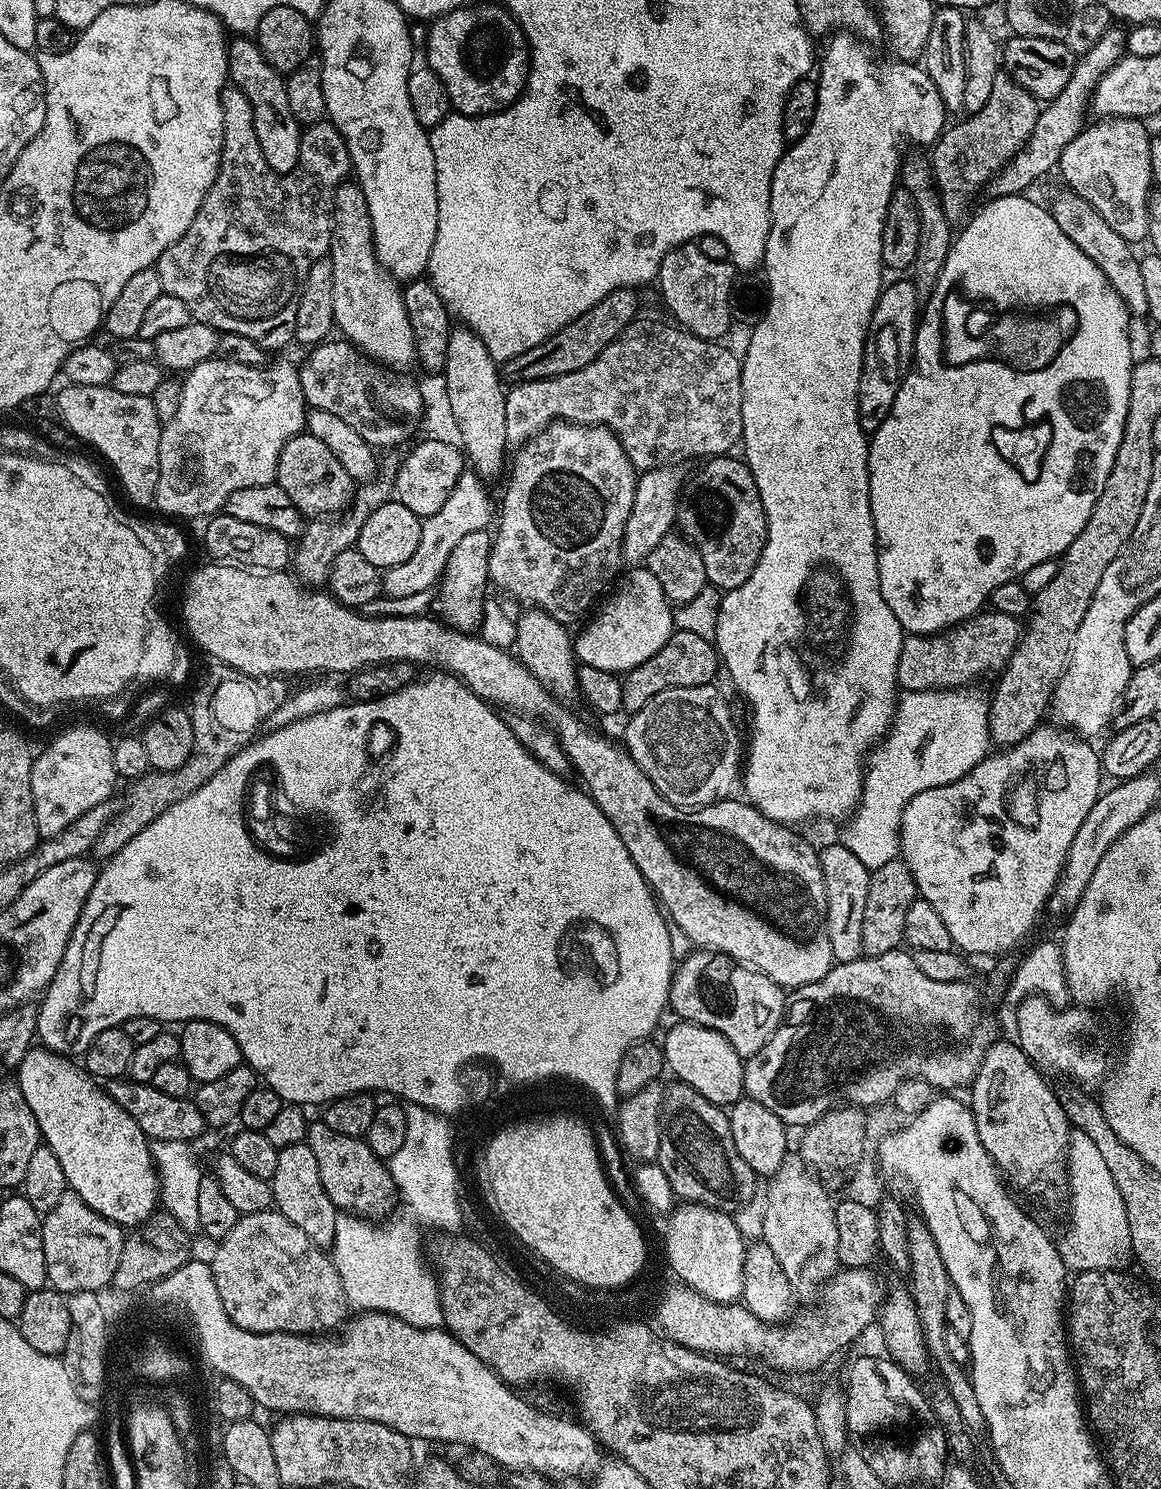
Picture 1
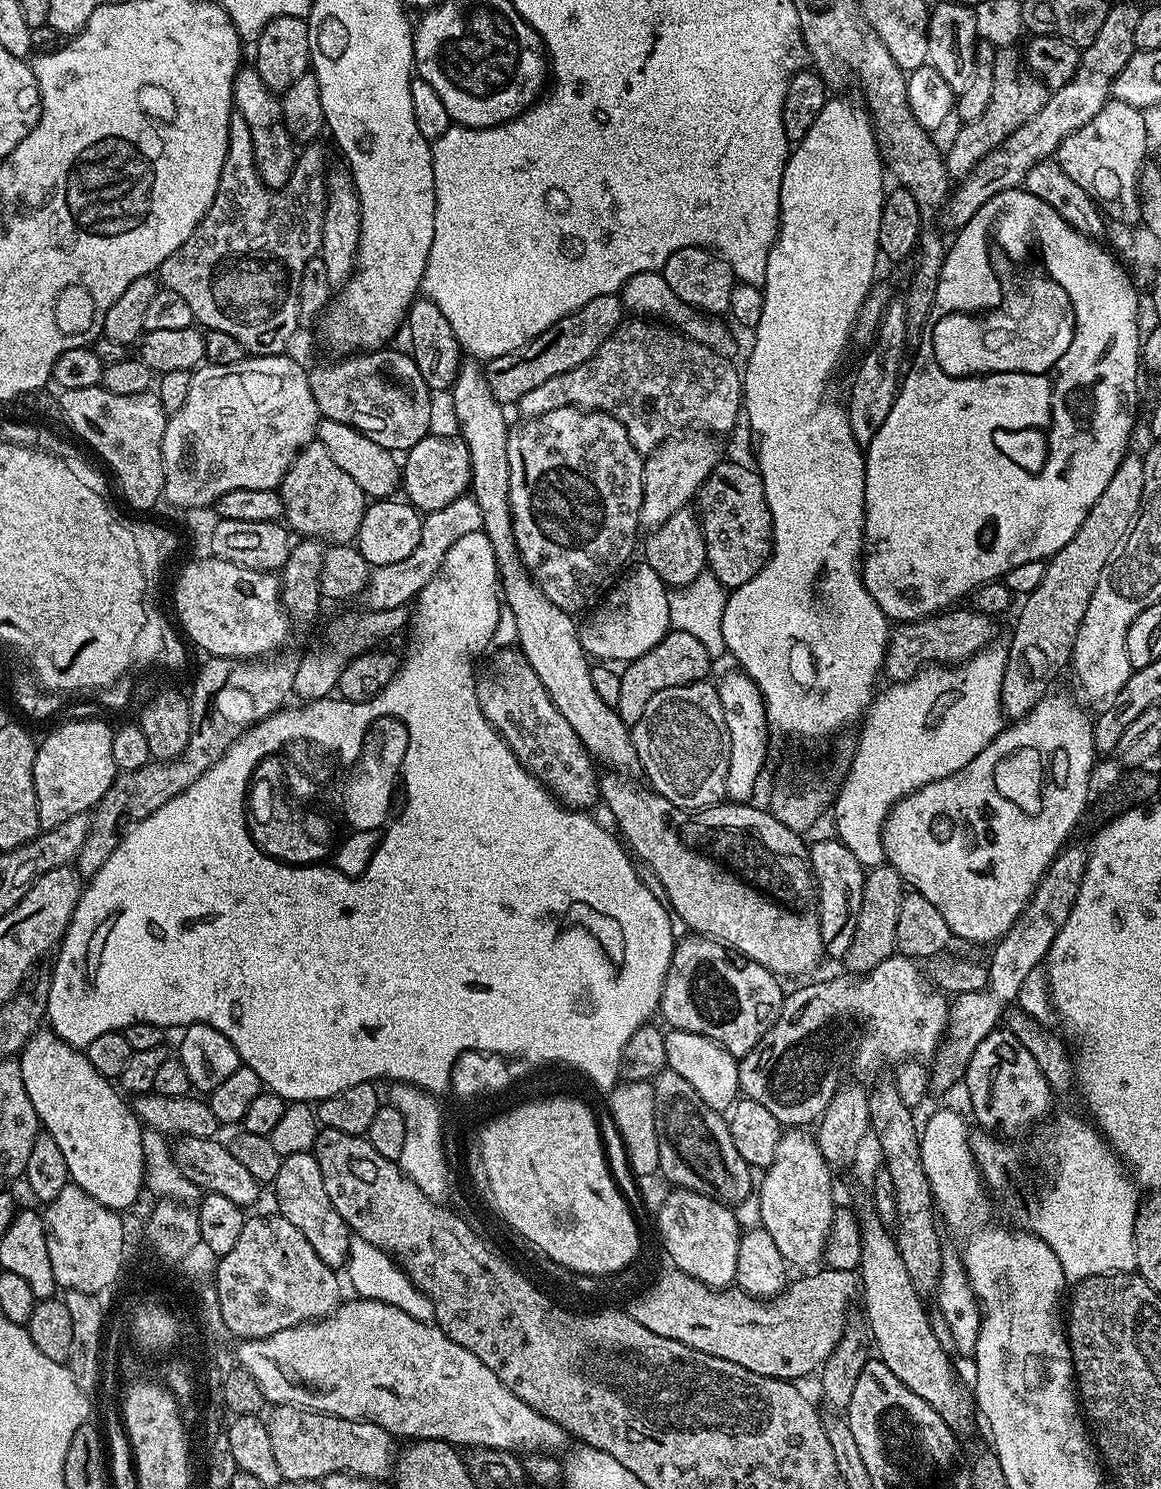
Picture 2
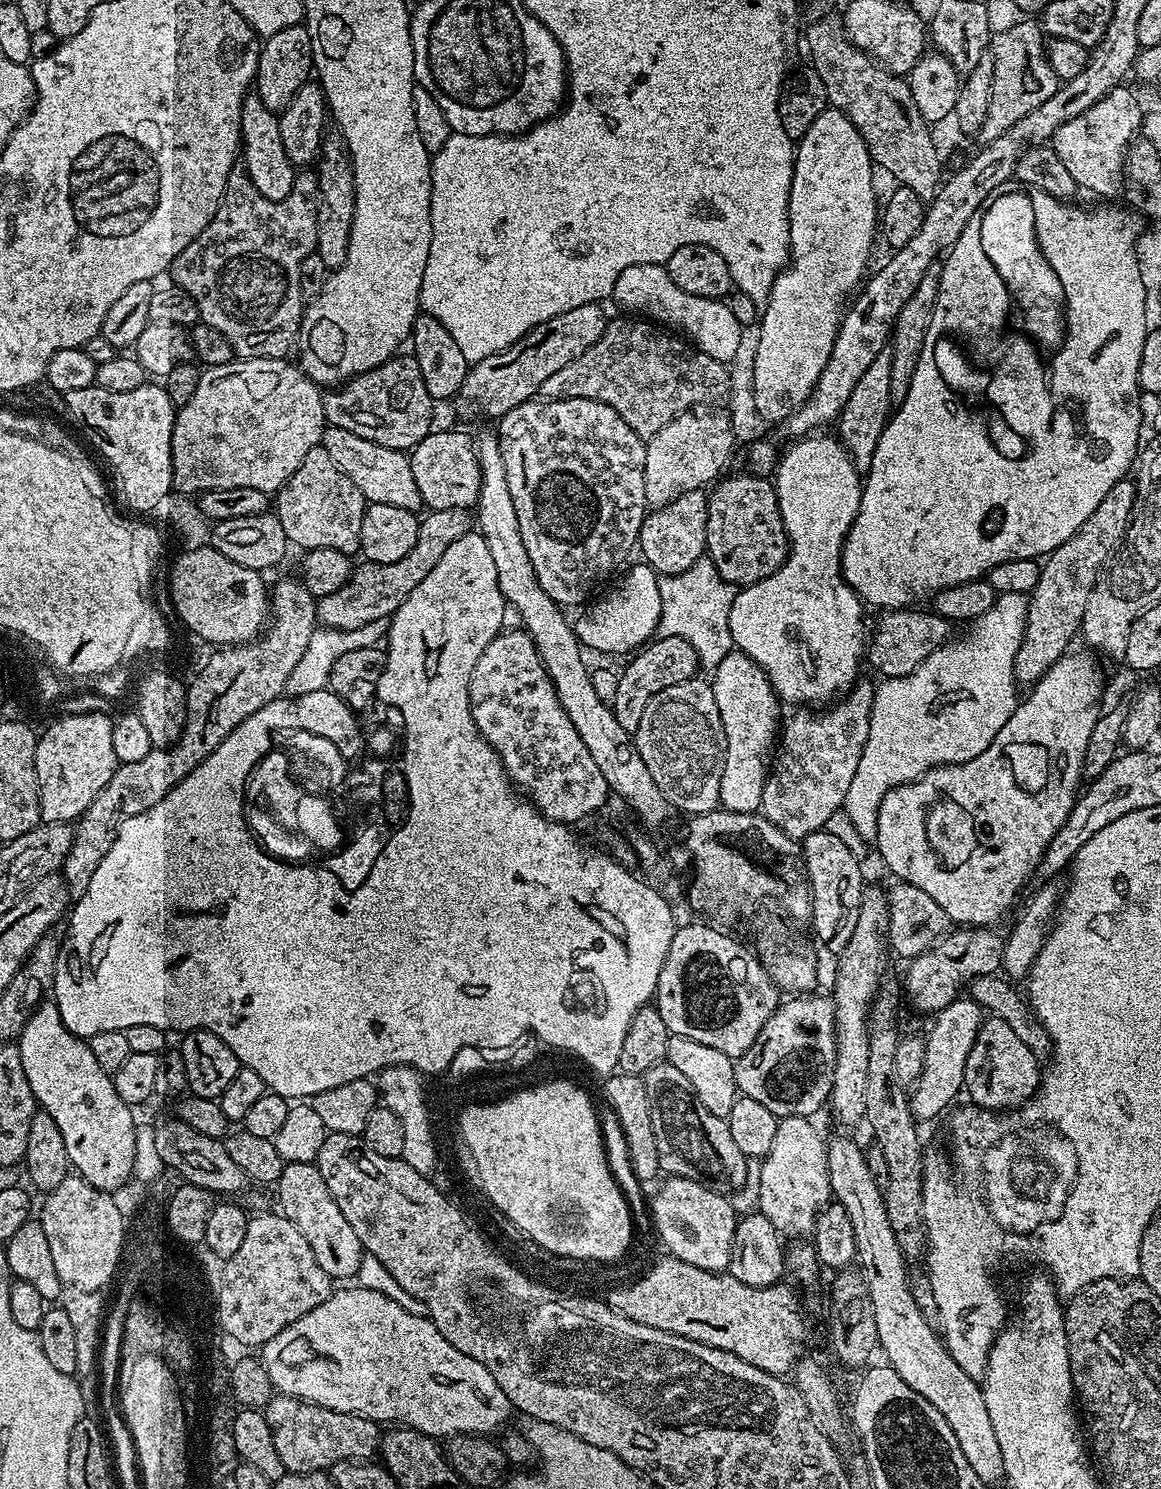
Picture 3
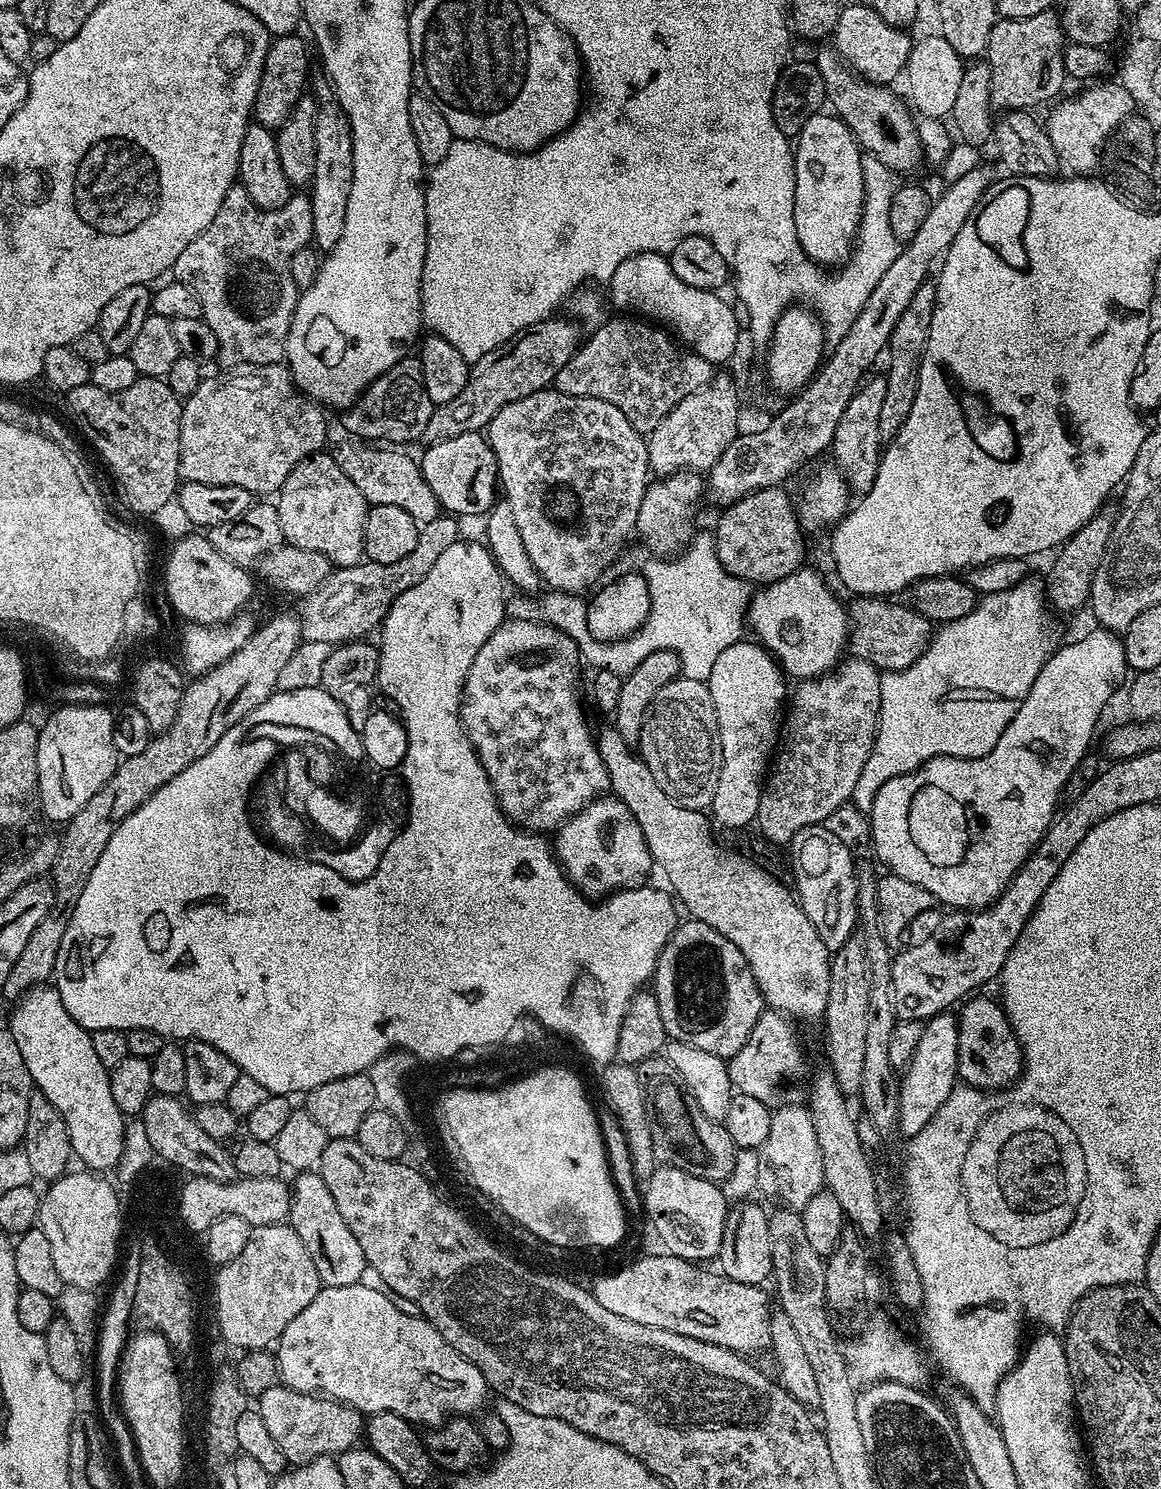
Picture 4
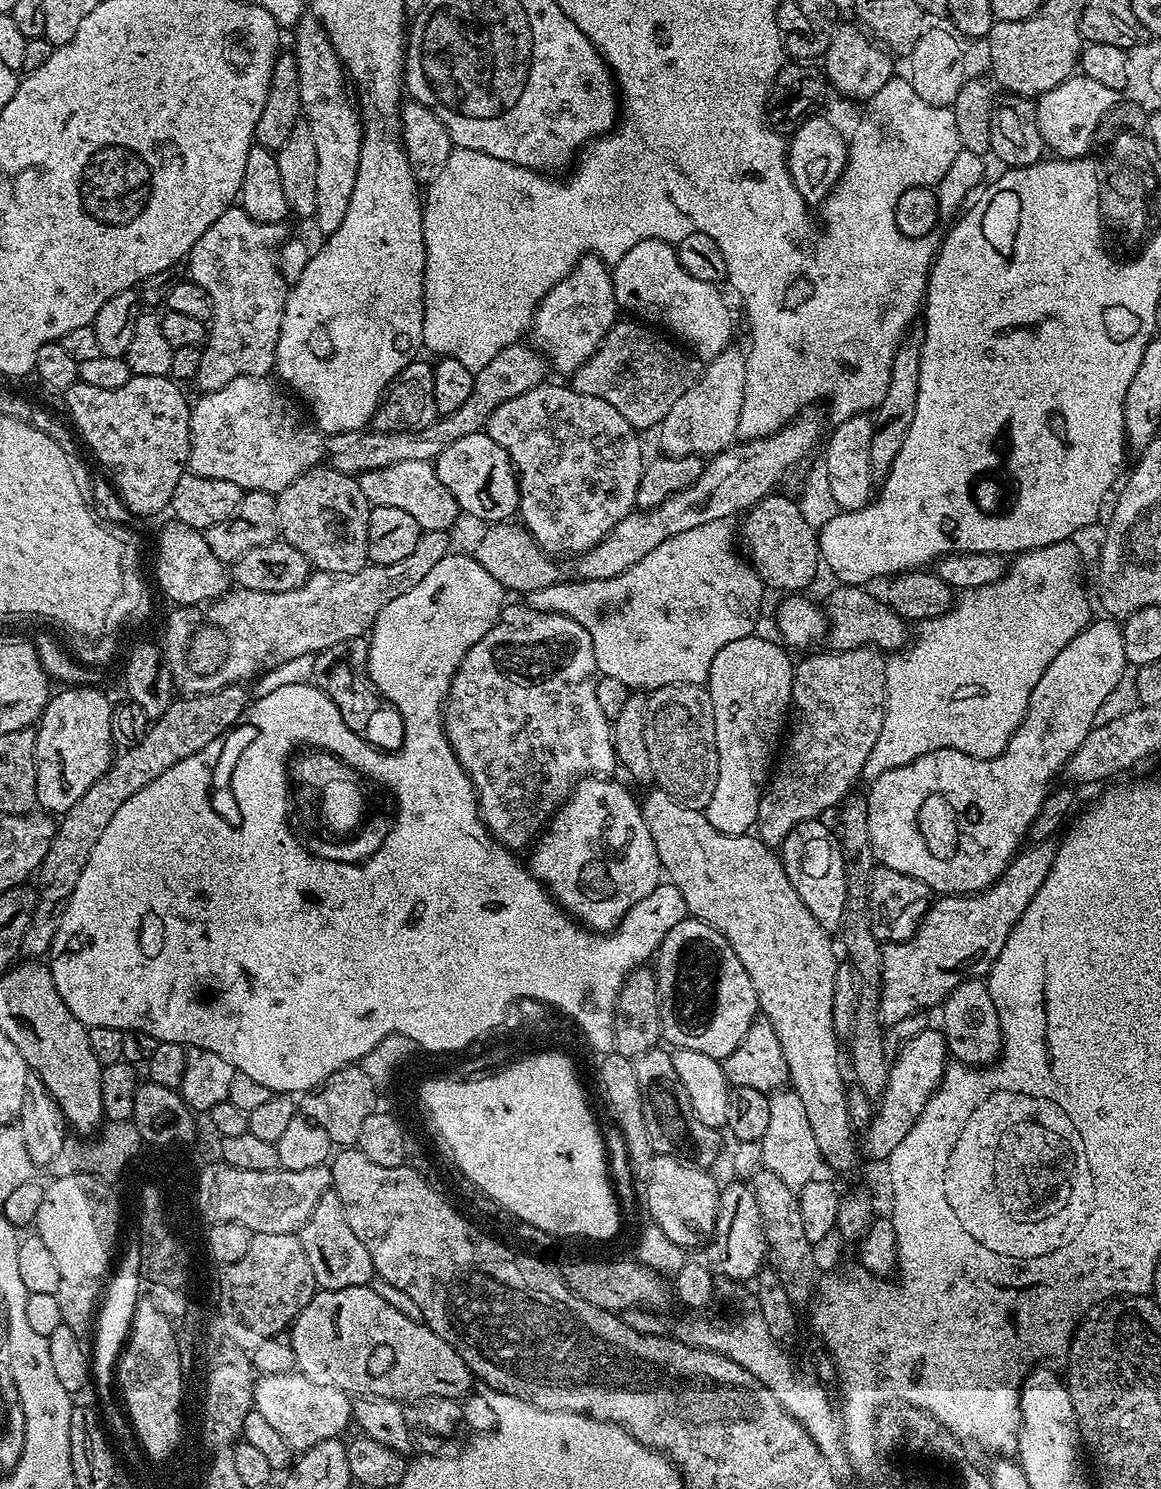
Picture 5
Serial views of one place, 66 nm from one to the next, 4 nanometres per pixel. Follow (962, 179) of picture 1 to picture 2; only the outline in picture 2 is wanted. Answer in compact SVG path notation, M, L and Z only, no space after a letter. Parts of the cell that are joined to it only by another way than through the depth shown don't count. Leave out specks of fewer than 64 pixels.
M1001 47L994 58L992 73L994 74L994 94L990 94L990 106L974 122L964 124L961 132L952 140L952 145L946 148L946 163L948 175L952 178L963 178L976 169L990 153L996 151L1020 126L1028 124L1038 110L1048 101L1050 89L1044 81L1031 71L1023 70L1022 56L1015 52L1016 48Z

